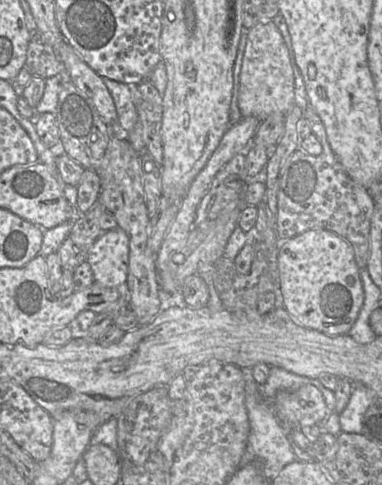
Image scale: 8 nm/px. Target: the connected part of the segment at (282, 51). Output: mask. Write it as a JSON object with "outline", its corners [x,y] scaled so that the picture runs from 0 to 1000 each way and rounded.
{"outline":[[[681,45],[644,66],[626,155],[623,221],[634,241],[696,245],[715,233],[751,237],[772,216],[772,163],[754,97],[723,49]]]}

